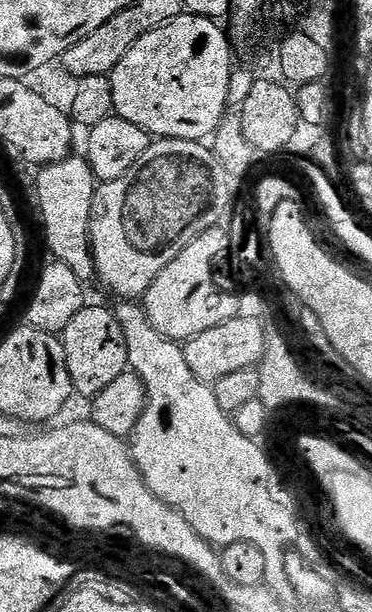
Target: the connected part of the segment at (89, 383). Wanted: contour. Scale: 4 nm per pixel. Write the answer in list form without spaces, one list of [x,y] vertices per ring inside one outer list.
[[[83,306],[79,313],[75,313],[75,317],[71,317],[71,321],[67,321],[59,338],[67,357],[67,373],[71,377],[71,385],[74,392],[78,396],[81,394],[85,401],[92,401],[99,393],[103,393],[103,389],[107,389],[107,385],[130,370],[127,341],[123,337],[116,310]]]

